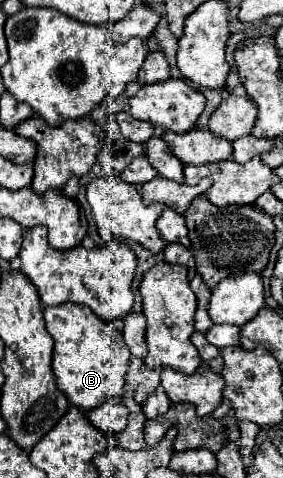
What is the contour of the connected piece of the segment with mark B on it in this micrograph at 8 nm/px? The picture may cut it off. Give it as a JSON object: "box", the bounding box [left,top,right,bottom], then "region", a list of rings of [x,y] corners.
{"box":[44,303,130,433],"region":[[[62,303],[58,307],[46,307],[44,309],[44,319],[46,319],[46,329],[54,339],[54,355],[52,355],[52,371],[56,377],[58,389],[68,397],[68,401],[82,409],[90,423],[104,433],[122,433],[128,425],[128,409],[124,403],[116,403],[122,399],[124,393],[124,383],[126,383],[126,371],[130,367],[130,353],[126,349],[126,343],[122,339],[122,333],[96,313],[92,313],[86,305],[76,305],[76,303]]]}

